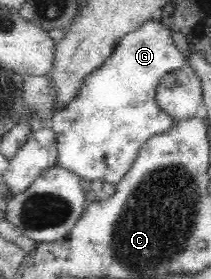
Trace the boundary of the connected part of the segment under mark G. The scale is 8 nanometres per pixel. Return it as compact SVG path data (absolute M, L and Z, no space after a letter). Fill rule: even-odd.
M155 18L144 22L137 30L124 34L117 41L110 57L85 76L77 96L56 110L50 124L56 140L57 165L77 174L79 178L116 185L133 164L141 146L152 136L163 134L173 126L175 122L158 107L155 100L156 86L160 79L187 64L186 58L173 43L171 32Z

